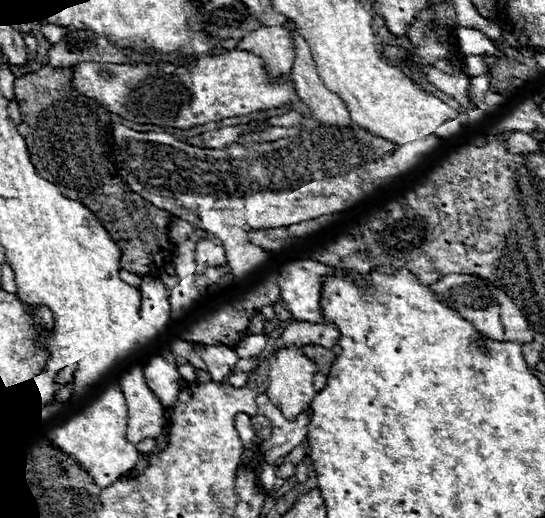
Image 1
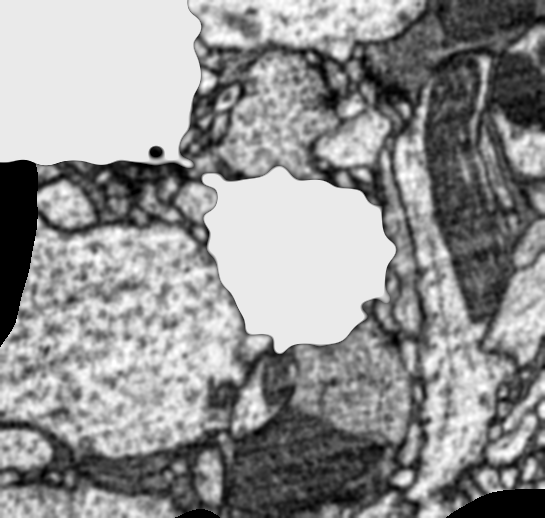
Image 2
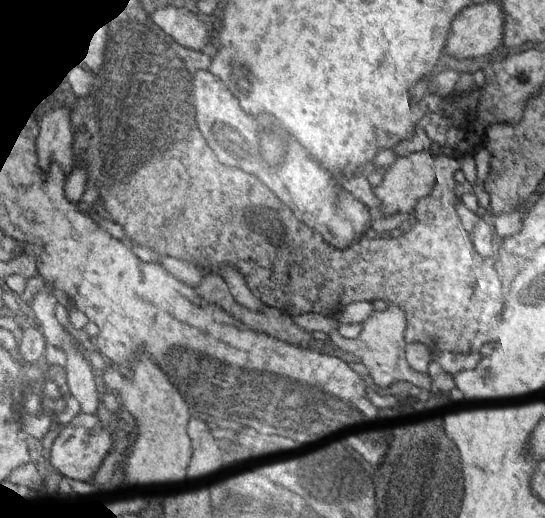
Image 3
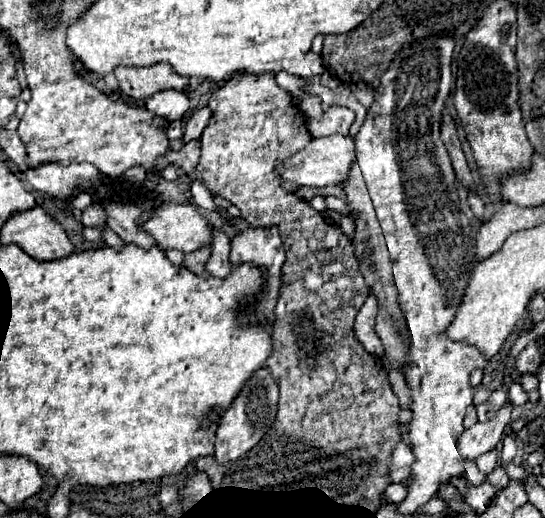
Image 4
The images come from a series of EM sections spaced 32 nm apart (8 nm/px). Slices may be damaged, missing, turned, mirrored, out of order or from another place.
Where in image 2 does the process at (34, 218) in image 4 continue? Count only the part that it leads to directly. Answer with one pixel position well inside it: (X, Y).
(65, 205)

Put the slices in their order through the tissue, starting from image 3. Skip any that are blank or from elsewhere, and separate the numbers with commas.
3, 2, 4, 1

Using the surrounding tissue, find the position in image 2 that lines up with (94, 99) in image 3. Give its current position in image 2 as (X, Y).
(317, 508)

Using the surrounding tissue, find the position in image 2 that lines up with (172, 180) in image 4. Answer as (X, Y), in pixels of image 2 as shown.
(197, 155)

